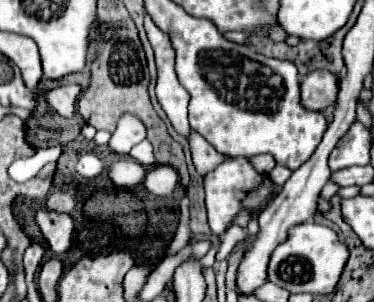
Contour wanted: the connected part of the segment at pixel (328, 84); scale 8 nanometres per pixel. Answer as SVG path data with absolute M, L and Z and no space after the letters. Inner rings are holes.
M318 69L308 73L300 83L300 103L308 111L322 111L336 101L338 81L326 69Z

